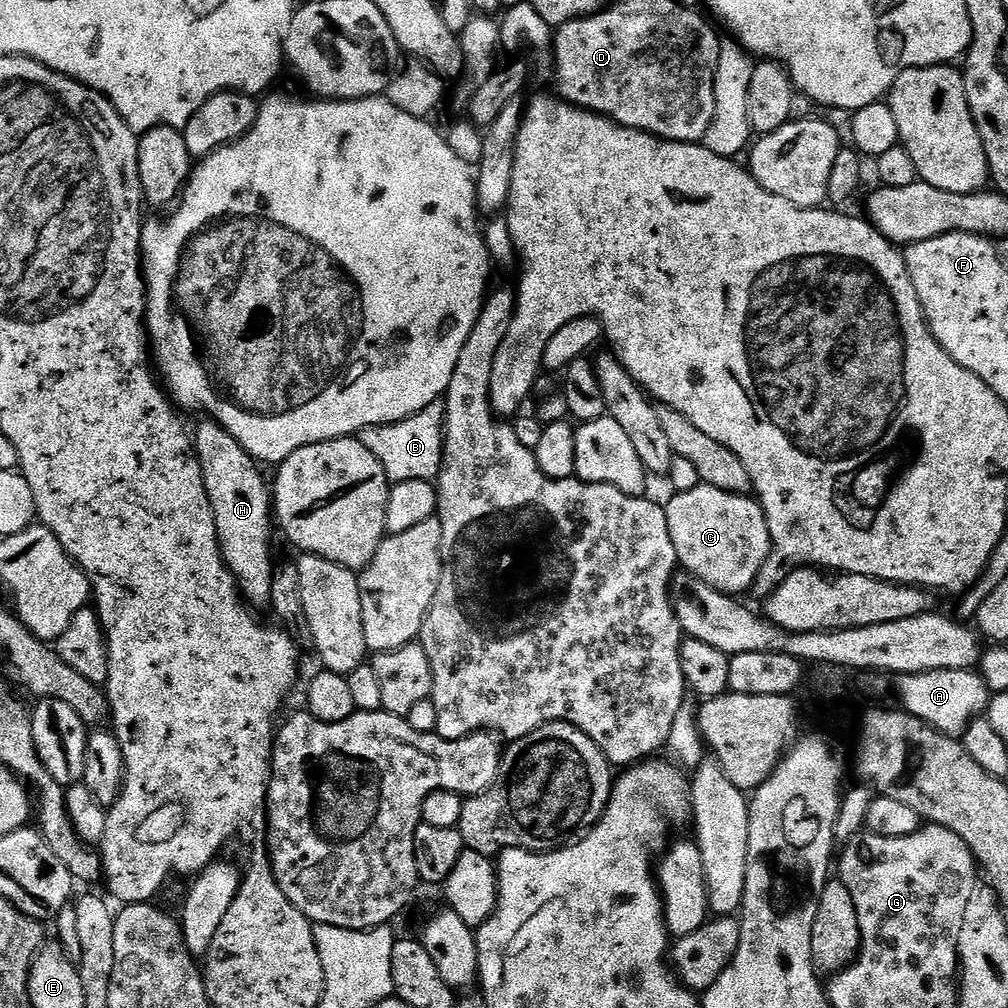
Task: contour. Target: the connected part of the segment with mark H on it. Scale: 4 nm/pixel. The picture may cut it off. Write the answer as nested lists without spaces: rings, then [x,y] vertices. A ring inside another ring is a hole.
[[[204,418],[204,421],[197,426],[196,432],[194,428],[194,451],[196,461],[200,463],[206,494],[214,514],[216,540],[220,544],[220,554],[224,557],[224,564],[231,572],[232,579],[236,581],[241,597],[249,605],[267,605],[272,599],[274,575],[274,563],[272,564],[273,493],[270,491],[269,481],[264,481],[263,474],[259,472],[261,469],[250,453],[225,428],[211,418]]]

